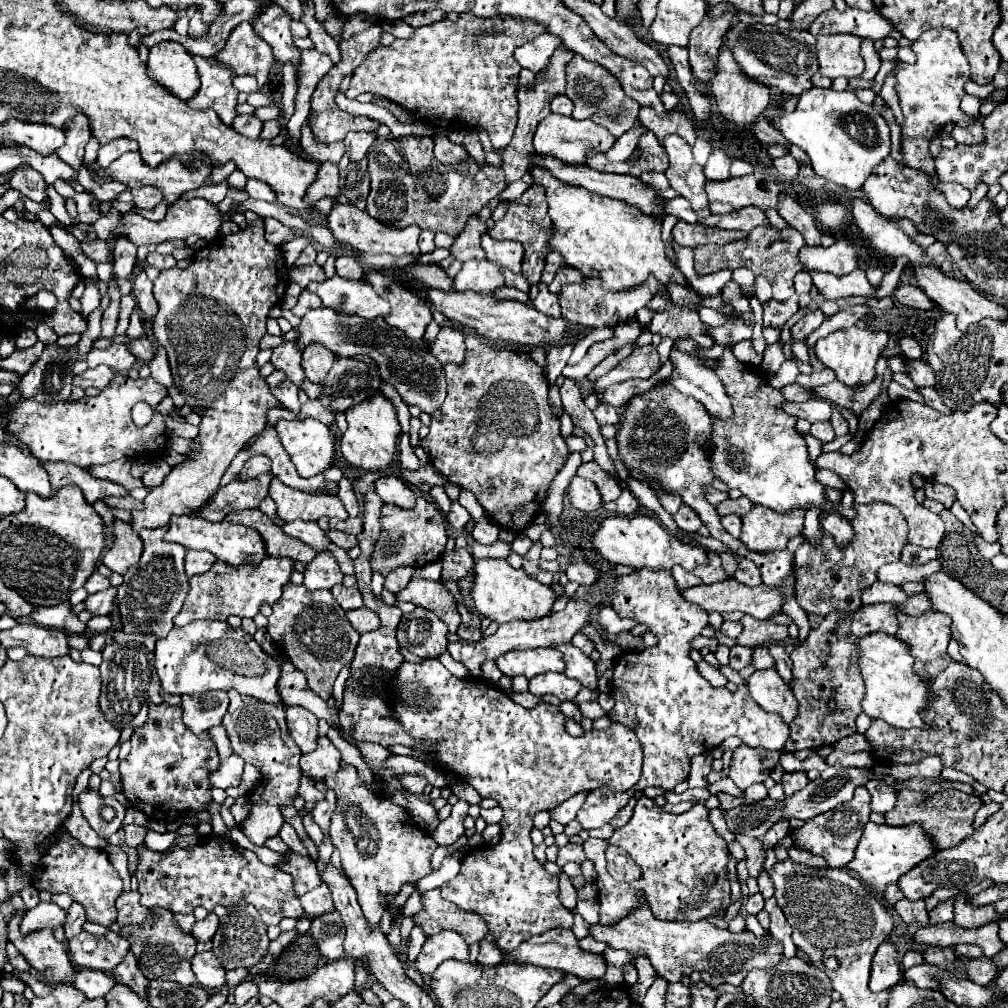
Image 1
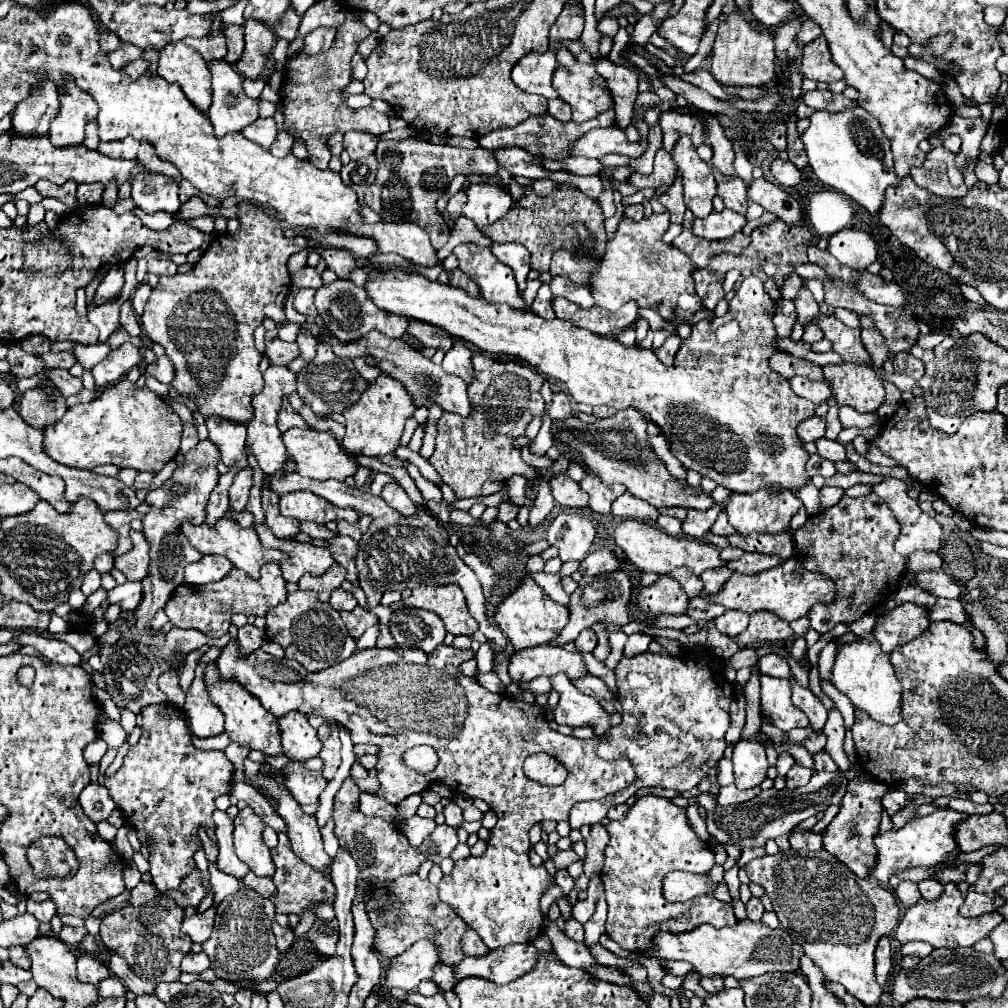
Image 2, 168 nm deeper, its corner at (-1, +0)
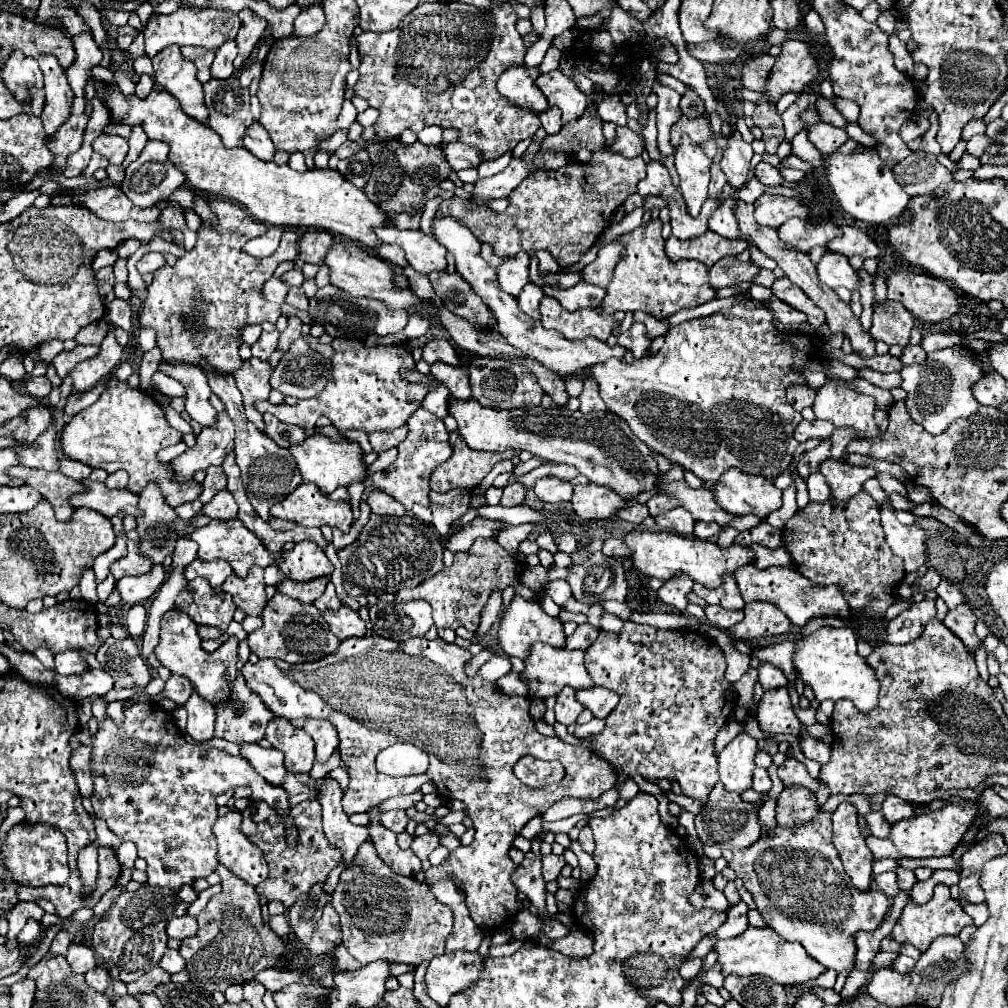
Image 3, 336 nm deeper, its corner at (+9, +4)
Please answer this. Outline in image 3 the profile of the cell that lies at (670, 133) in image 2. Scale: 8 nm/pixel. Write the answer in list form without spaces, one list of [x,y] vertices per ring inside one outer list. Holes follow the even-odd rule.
[[[682,116],[682,118],[672,126],[670,144],[672,144],[674,148],[680,146],[682,134],[688,134],[696,144],[704,144],[704,142],[708,142],[708,140],[712,138],[712,128],[710,128],[708,118],[704,118],[704,116],[698,116],[698,118]]]

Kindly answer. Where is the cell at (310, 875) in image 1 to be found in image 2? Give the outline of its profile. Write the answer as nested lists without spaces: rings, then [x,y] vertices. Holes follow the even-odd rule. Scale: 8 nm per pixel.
[[[278,834],[278,840],[280,840],[278,846],[272,848],[272,860],[276,864],[276,872],[274,872],[272,880],[278,890],[276,896],[272,898],[272,902],[276,906],[276,914],[302,914],[308,906],[330,898],[334,894],[331,869],[325,868],[324,872],[316,872],[314,868],[310,868],[304,860],[300,860],[294,854],[294,850],[290,848],[290,842],[286,840],[284,834]]]

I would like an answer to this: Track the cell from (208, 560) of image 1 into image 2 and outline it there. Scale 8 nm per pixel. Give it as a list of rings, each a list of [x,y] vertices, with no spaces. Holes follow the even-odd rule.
[[[202,556],[198,562],[186,566],[186,584],[210,584],[218,582],[232,568],[224,556]]]

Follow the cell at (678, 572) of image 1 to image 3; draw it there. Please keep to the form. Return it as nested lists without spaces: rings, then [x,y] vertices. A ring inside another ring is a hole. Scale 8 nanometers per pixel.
[[[676,576],[676,580],[668,580],[664,582],[664,586],[658,590],[658,598],[666,604],[670,604],[672,608],[684,610],[690,602],[688,602],[688,594],[692,592],[694,582],[688,580],[688,576]]]

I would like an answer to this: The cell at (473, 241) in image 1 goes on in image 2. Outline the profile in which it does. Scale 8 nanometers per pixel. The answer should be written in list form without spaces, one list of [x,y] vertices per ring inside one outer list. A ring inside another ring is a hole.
[[[470,184],[466,196],[468,200],[462,206],[462,212],[478,226],[478,230],[500,220],[514,204],[510,194],[496,184]]]

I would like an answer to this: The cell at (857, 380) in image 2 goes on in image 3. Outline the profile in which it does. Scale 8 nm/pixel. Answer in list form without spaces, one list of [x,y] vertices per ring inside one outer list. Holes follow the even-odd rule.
[[[826,382],[816,394],[812,410],[816,418],[830,420],[836,428],[854,428],[858,440],[882,436],[874,422],[874,398],[856,394],[842,382]]]

